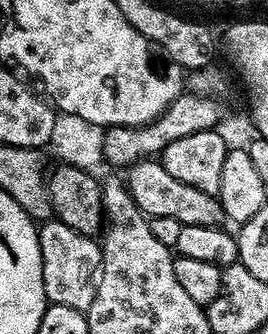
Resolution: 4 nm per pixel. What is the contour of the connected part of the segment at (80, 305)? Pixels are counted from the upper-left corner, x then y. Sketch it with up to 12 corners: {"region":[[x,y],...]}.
{"region":[[56,218],[38,227],[49,304],[88,313],[101,246]]}

